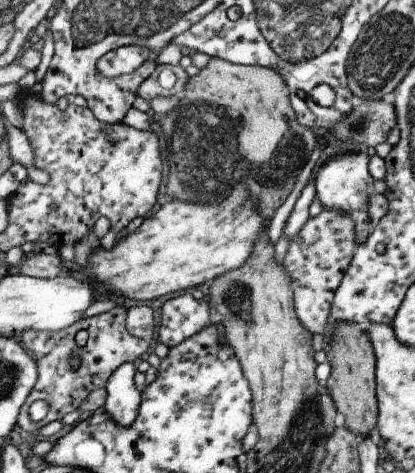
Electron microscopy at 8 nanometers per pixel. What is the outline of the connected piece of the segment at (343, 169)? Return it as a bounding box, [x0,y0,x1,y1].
[314,151,375,244]

